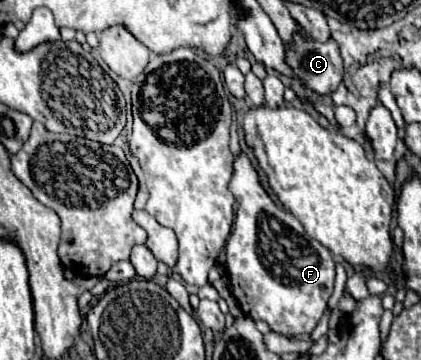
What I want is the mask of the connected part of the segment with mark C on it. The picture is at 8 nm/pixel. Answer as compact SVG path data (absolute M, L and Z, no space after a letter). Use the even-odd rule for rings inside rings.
M299 30L293 34L293 40L285 44L285 62L293 70L293 80L303 84L307 90L313 90L321 96L333 94L343 80L343 58L339 52L339 44L329 38L327 42L313 40L311 36L303 36Z

